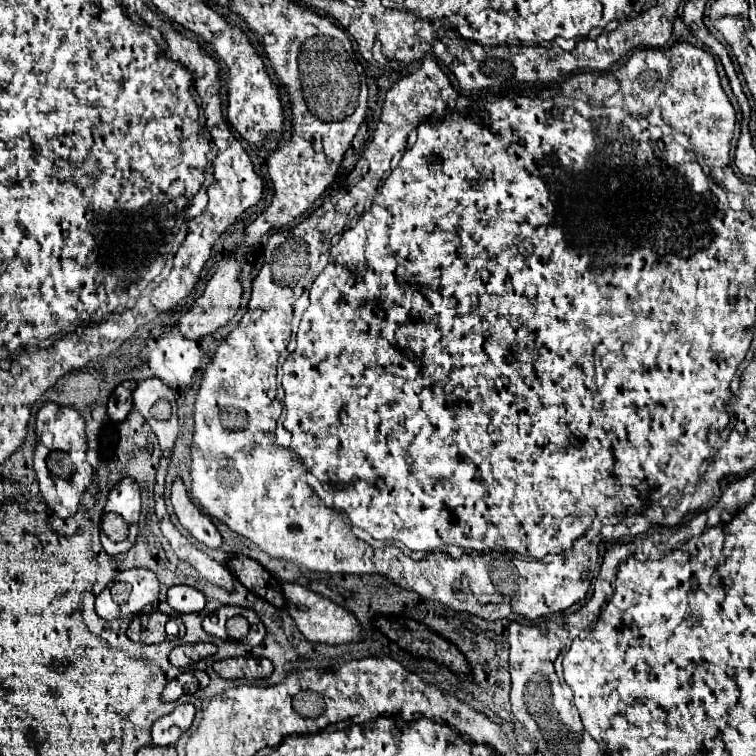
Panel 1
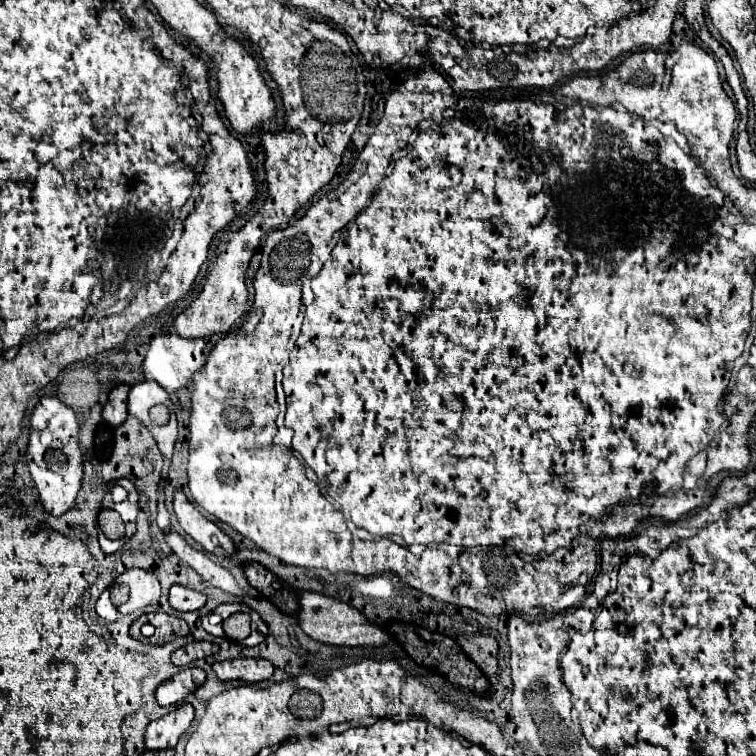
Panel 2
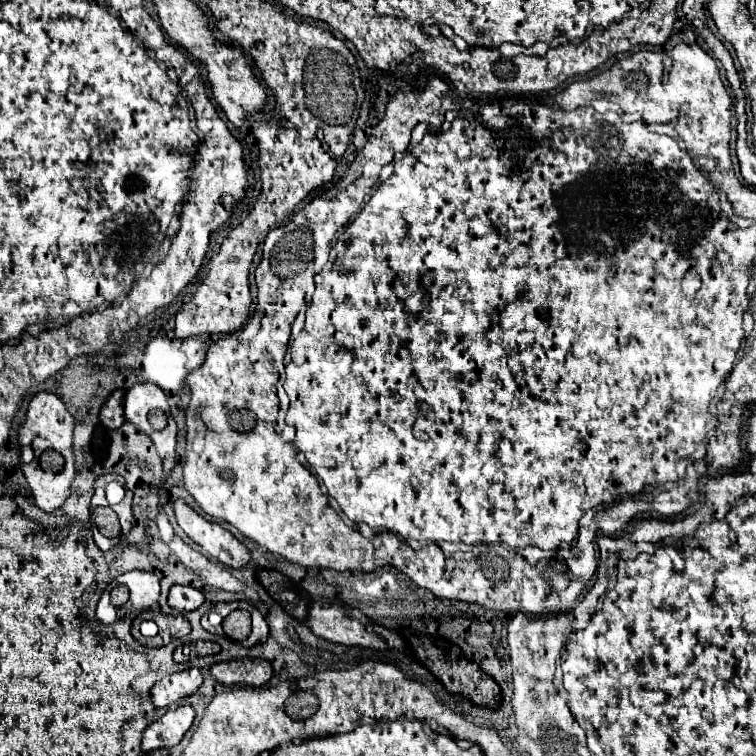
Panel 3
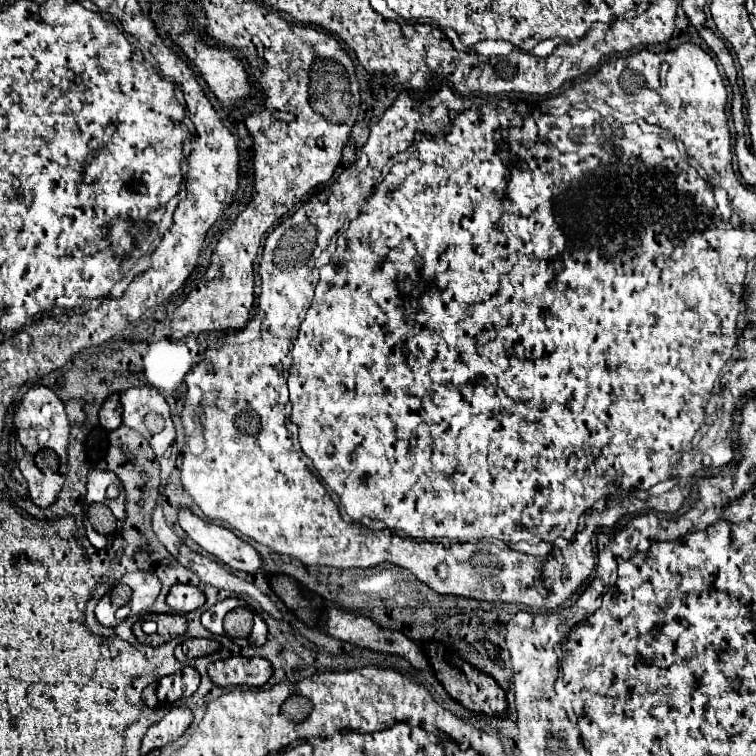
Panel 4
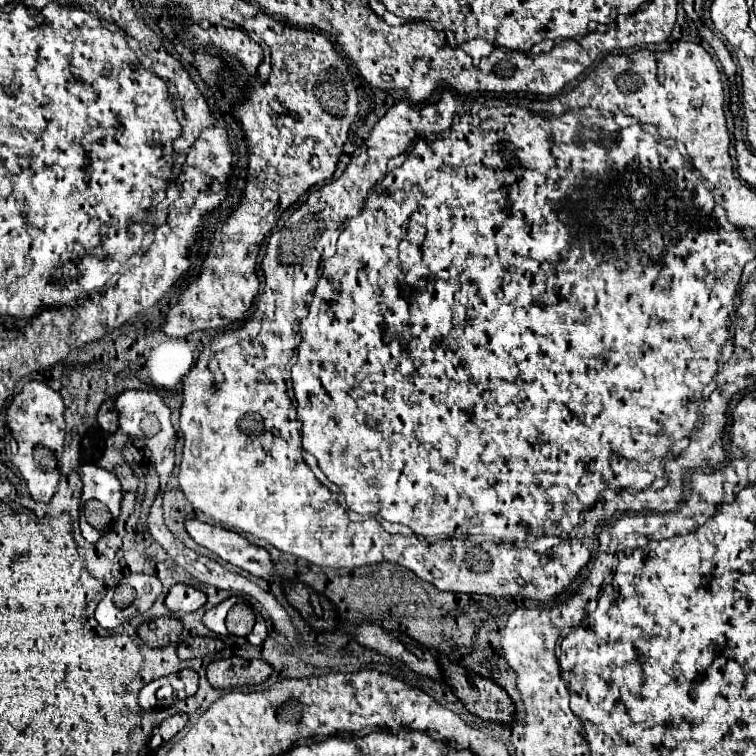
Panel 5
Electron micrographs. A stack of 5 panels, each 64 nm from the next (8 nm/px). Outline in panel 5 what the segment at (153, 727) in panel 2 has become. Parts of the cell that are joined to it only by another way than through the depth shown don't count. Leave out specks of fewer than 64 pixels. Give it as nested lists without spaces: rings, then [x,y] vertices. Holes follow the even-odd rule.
[[[180,712],[180,714],[174,714],[174,716],[166,718],[166,720],[156,728],[156,732],[162,736],[164,742],[168,742],[170,738],[174,738],[174,736],[186,726],[186,722],[188,722],[188,716]]]

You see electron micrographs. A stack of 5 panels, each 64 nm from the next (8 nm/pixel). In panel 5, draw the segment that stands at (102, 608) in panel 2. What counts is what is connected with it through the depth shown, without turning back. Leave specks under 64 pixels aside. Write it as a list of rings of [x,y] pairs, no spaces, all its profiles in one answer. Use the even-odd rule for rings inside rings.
[[[108,592],[96,606],[96,620],[102,628],[116,628],[116,614],[120,608],[112,604],[112,592]]]

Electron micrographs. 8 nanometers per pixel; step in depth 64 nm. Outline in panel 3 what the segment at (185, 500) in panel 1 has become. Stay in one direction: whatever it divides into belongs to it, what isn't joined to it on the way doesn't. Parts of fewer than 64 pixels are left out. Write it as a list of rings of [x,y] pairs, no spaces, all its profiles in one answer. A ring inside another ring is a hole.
[[[178,498],[174,502],[174,512],[176,512],[176,520],[178,520],[180,528],[196,544],[200,544],[210,556],[214,556],[222,564],[232,566],[232,568],[240,568],[240,566],[246,566],[250,562],[250,554],[242,542],[238,542],[220,524],[202,518],[184,500]]]

